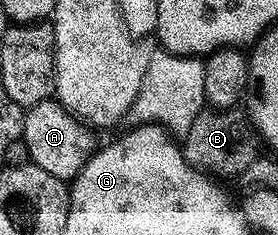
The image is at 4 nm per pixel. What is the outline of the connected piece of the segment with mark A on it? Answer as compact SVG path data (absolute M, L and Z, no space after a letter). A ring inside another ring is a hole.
M54 98L26 108L23 116L22 146L27 146L30 162L37 164L45 173L64 181L74 180L97 150L96 132L84 125Z

